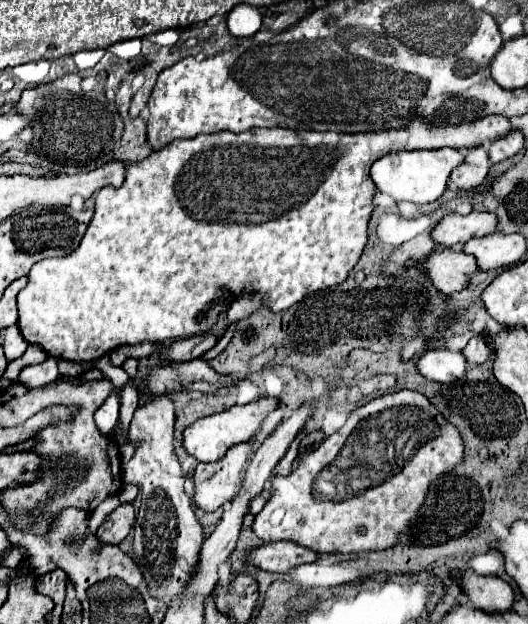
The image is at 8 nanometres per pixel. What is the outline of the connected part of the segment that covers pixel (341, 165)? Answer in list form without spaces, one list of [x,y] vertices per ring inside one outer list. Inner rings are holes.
[[[488,115],[474,123],[462,123],[462,125],[446,125],[446,127],[428,127],[424,119],[414,119],[406,129],[390,129],[390,131],[378,131],[378,133],[318,133],[318,131],[294,131],[294,129],[250,129],[244,133],[212,133],[212,135],[198,135],[194,139],[186,141],[174,141],[166,145],[164,149],[152,151],[142,163],[134,163],[126,169],[126,181],[120,189],[104,187],[98,191],[96,197],[96,211],[94,217],[82,237],[82,243],[78,249],[66,257],[58,259],[42,259],[38,261],[30,275],[28,285],[18,295],[18,327],[28,343],[40,345],[48,355],[76,361],[76,363],[90,363],[112,349],[120,345],[136,345],[142,341],[166,341],[166,339],[184,339],[190,337],[190,321],[196,321],[196,315],[208,309],[206,319],[200,323],[204,325],[204,331],[210,331],[210,327],[216,323],[218,313],[226,311],[228,305],[212,305],[214,299],[220,295],[224,297],[238,297],[244,293],[264,293],[266,303],[264,307],[270,307],[272,311],[288,309],[290,305],[298,303],[302,297],[328,289],[332,285],[342,283],[348,273],[358,263],[362,249],[368,241],[368,221],[374,211],[374,195],[376,185],[370,179],[370,167],[374,161],[378,161],[382,155],[394,153],[394,151],[414,151],[414,149],[440,149],[440,147],[454,147],[454,149],[470,149],[478,147],[484,141],[500,139],[502,135],[508,135],[512,129],[512,123],[502,115]],[[122,213],[134,213],[134,229],[130,227],[130,215]]]

